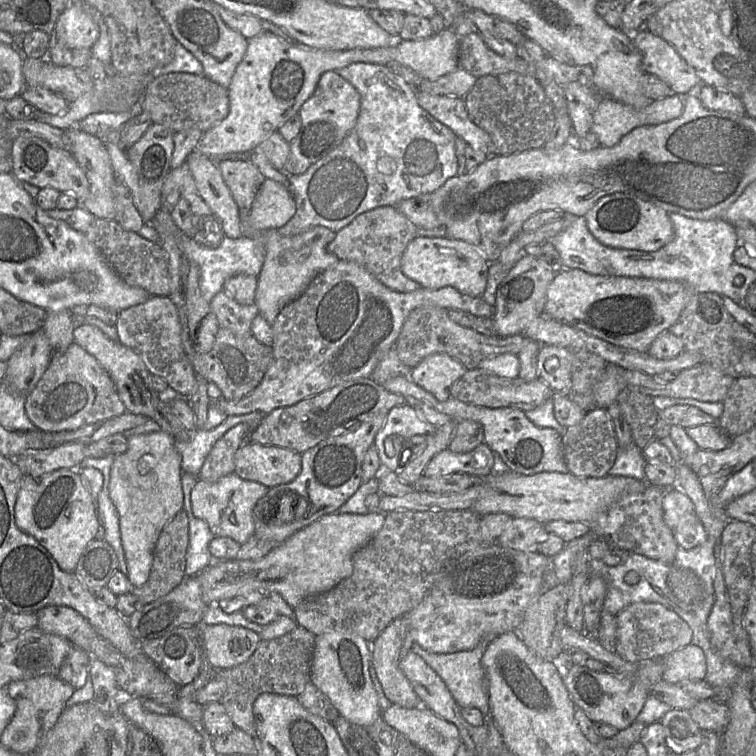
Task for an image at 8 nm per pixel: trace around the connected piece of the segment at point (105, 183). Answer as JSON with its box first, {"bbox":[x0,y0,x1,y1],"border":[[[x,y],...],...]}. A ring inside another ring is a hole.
{"bbox":[65,127,116,220],"border":[[[78,127],[66,130],[65,134],[69,151],[85,172],[89,182],[89,195],[81,201],[80,205],[98,219],[114,220],[115,204],[113,188],[116,180],[105,144],[98,137],[85,133]]]}

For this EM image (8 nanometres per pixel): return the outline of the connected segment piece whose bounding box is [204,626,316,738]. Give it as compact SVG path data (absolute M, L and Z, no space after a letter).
M297 626L295 629L281 637L271 640L260 639L256 650L247 661L236 667L224 670L212 668L206 661L205 654L204 670L212 670L212 679L220 678L226 682L227 688L220 700L220 703L224 706L235 727L240 728L245 733L255 738L256 725L252 707L254 701L260 694L273 693L278 695L297 697L300 693L303 692L305 686L310 683L311 680L311 665L315 648L315 641L316 635L303 627Z

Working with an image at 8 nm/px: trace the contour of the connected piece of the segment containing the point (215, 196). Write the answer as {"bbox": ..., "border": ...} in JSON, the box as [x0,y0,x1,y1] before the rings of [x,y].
{"bbox":[186,151,244,237],"border":[[[194,151],[187,157],[186,164],[200,197],[219,219],[225,237],[241,237],[244,233],[238,207],[222,179],[217,162]]]}

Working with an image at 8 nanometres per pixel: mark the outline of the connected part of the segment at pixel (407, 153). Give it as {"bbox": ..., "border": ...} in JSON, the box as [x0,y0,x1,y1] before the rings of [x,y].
{"bbox":[277,62,457,236],"border":[[[357,62],[336,70],[337,74],[349,82],[360,96],[360,110],[354,127],[344,140],[322,159],[310,166],[303,174],[287,175],[290,184],[290,193],[295,201],[296,211],[294,216],[277,232],[281,236],[295,236],[312,227],[323,226],[334,233],[347,226],[356,216],[377,207],[394,207],[402,200],[428,194],[437,190],[446,180],[457,175],[457,157],[455,154],[456,135],[445,125],[441,124],[423,110],[417,102],[415,87],[408,85],[400,76],[392,73],[388,67],[380,64]]]}

